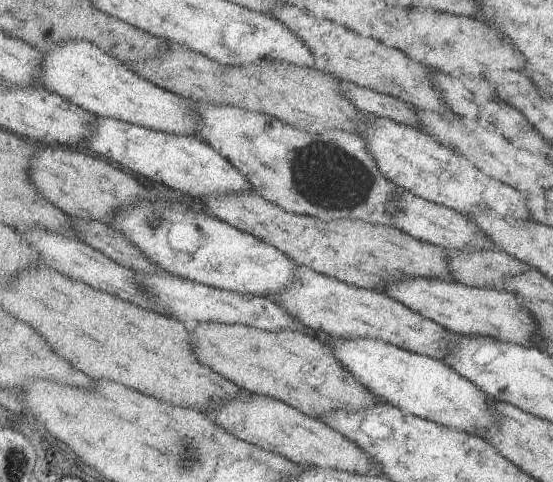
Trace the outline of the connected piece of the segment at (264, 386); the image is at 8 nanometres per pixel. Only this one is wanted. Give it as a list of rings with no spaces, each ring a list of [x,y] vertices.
[[[198,322],[191,333],[197,359],[244,392],[271,396],[296,407],[309,417],[318,418],[336,410],[358,412],[382,401],[337,359],[332,345],[318,341],[310,333],[299,330],[272,332],[245,324],[214,322],[214,333],[210,335],[208,325],[210,322]]]

